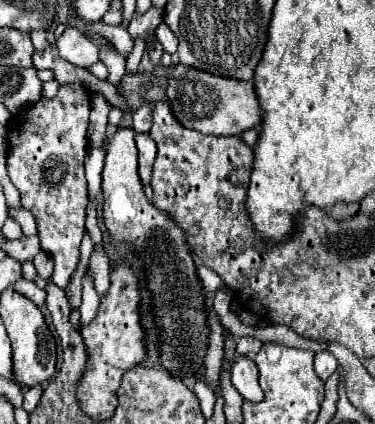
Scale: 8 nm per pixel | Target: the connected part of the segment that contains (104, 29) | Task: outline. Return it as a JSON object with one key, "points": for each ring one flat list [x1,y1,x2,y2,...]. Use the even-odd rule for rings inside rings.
{"points":[[98,21,96,23,96,27,92,27,90,25,90,29,92,31,98,31,100,35,104,33,106,37,108,37,108,41,112,41,112,45,116,47,116,51,122,55,122,57,128,57,130,55,130,51,134,49,134,39,132,39,132,35,124,29,124,27,112,27,112,25,104,25,102,21]]}

